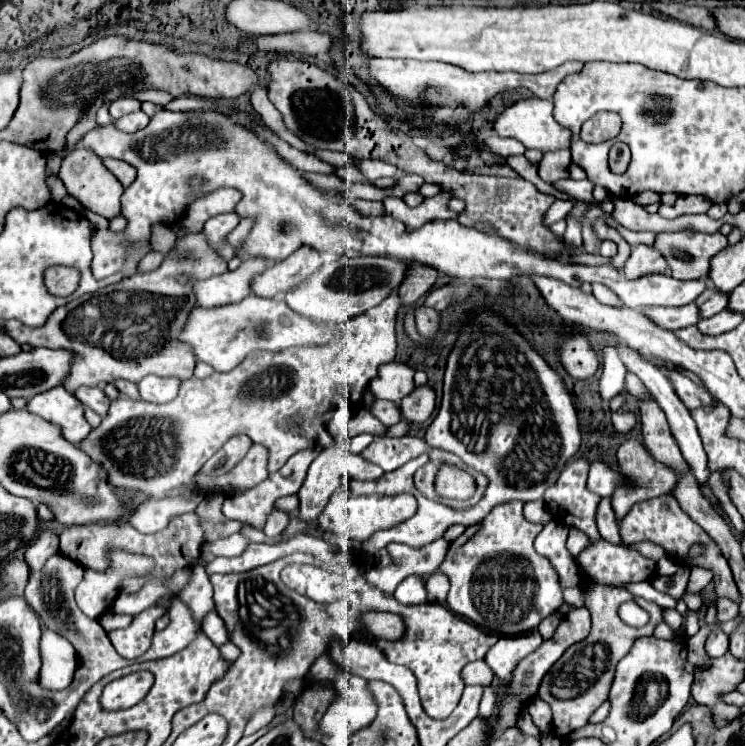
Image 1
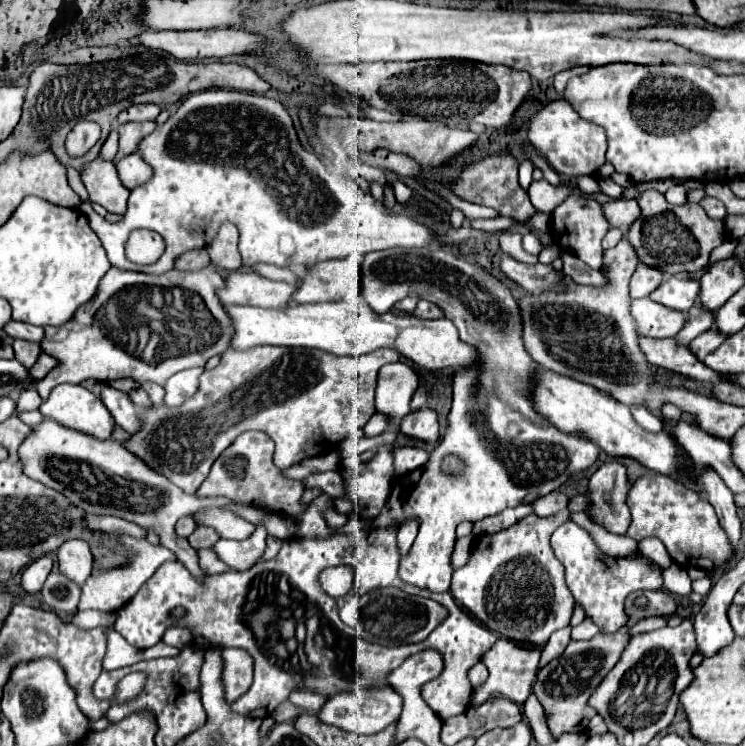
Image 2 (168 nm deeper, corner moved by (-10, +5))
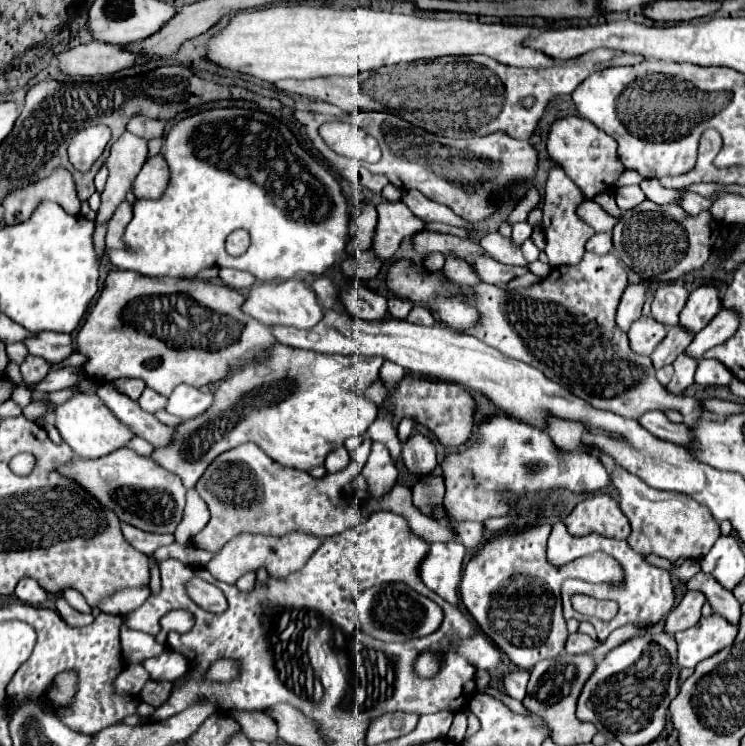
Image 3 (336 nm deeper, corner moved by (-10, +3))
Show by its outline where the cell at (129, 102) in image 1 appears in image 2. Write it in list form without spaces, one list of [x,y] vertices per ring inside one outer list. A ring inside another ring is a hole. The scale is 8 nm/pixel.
[[[143,103],[143,105],[131,105],[125,111],[121,111],[117,115],[119,123],[127,123],[127,121],[147,121],[147,119],[155,119],[159,115],[161,107],[155,103]]]

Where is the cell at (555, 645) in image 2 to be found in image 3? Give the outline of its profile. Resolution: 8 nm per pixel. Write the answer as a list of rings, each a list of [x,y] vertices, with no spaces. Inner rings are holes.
[[[573,633],[573,635],[569,635],[567,638],[565,651],[571,653],[571,655],[577,655],[577,653],[587,653],[587,651],[591,651],[597,645],[599,645],[599,641],[593,641],[589,635]]]

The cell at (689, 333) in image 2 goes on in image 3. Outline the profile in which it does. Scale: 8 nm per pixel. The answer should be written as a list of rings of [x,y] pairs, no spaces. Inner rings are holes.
[[[671,327],[665,335],[665,339],[655,347],[655,351],[649,355],[655,369],[661,369],[663,365],[669,365],[677,359],[679,353],[685,351],[685,347],[691,343],[693,335],[687,335],[687,331],[679,331],[679,327]]]

